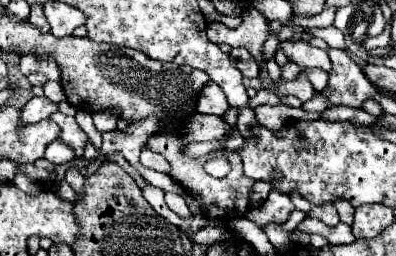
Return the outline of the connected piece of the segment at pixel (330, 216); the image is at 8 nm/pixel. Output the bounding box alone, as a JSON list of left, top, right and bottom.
[306,203,340,227]

